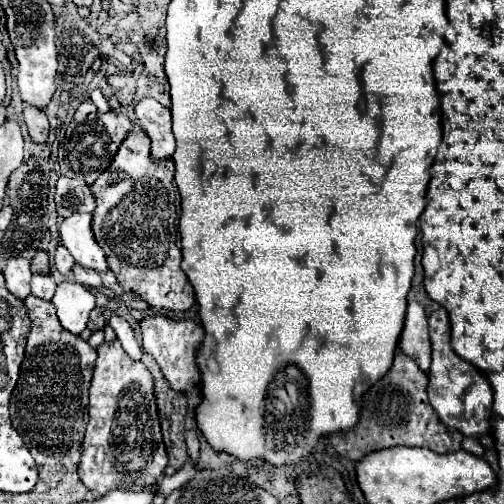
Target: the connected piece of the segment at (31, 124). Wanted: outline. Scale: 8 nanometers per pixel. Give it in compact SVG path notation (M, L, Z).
M24 106L24 122L28 126L28 134L34 144L46 144L48 140L48 118L42 110L34 106Z

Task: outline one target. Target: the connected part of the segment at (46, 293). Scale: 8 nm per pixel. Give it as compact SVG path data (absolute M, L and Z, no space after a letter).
M34 274L30 284L32 284L32 294L34 294L34 296L38 296L38 298L42 298L42 300L50 300L50 298L54 296L56 284L52 282L50 276L46 276L46 274Z

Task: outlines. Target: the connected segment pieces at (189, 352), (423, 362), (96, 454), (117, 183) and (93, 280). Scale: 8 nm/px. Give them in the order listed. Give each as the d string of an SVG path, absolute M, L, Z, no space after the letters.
M146 316L142 318L140 328L142 328L144 350L156 358L164 378L170 382L170 386L176 392L188 392L200 384L200 368L198 368L196 356L204 340L202 326L198 326L194 320L172 320L164 316Z
M408 302L404 330L398 340L398 348L414 358L414 362L428 372L430 368L430 336L428 336L428 320L424 308L418 302Z
M118 340L96 348L98 358L90 384L90 422L82 442L80 480L96 496L108 490L152 486L168 466L168 454L160 432L158 406L154 396L154 378L142 362L134 362Z
M134 130L126 136L124 144L120 144L116 158L90 190L96 200L92 232L118 284L156 310L188 312L196 298L192 284L180 268L182 252L176 242L174 162L152 162L148 136L142 130Z
M76 264L76 266L72 268L72 278L74 278L76 282L80 282L82 286L86 286L86 288L98 288L98 286L102 284L100 274L98 274L96 270L84 268L84 266L80 266L80 264Z

